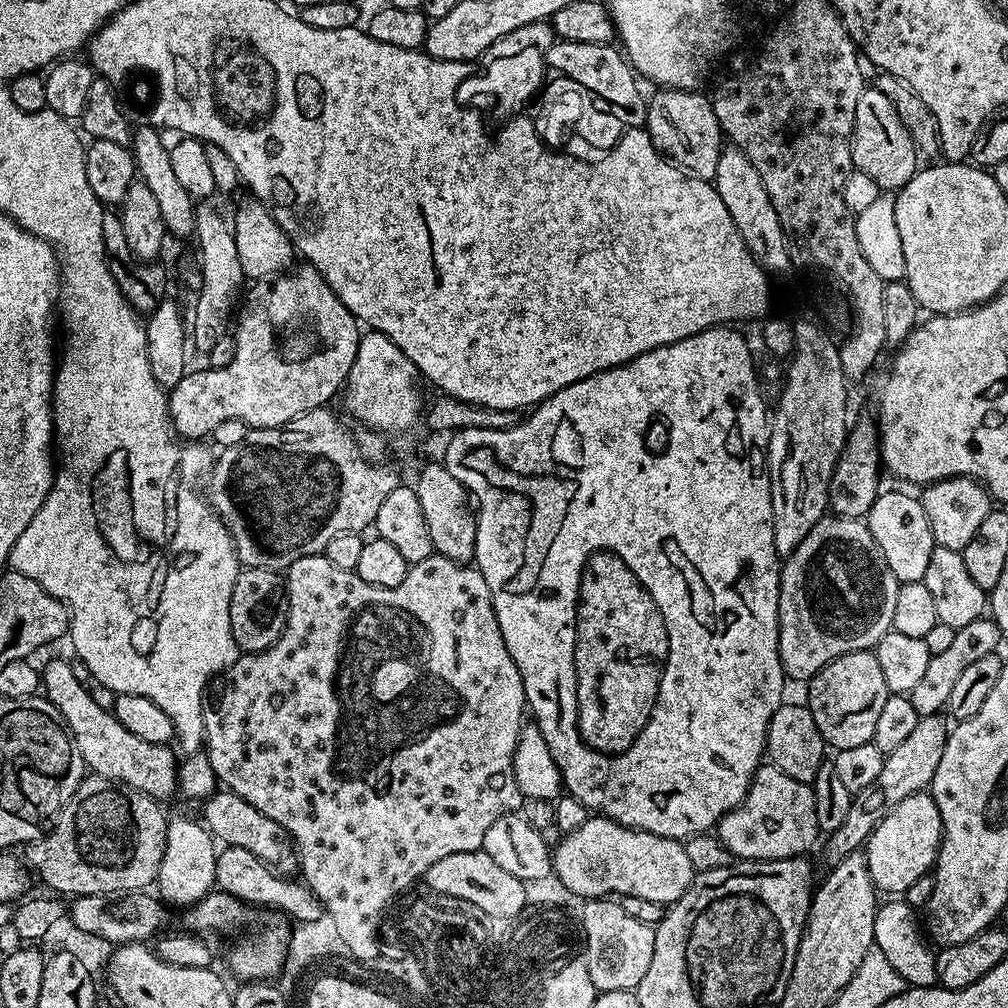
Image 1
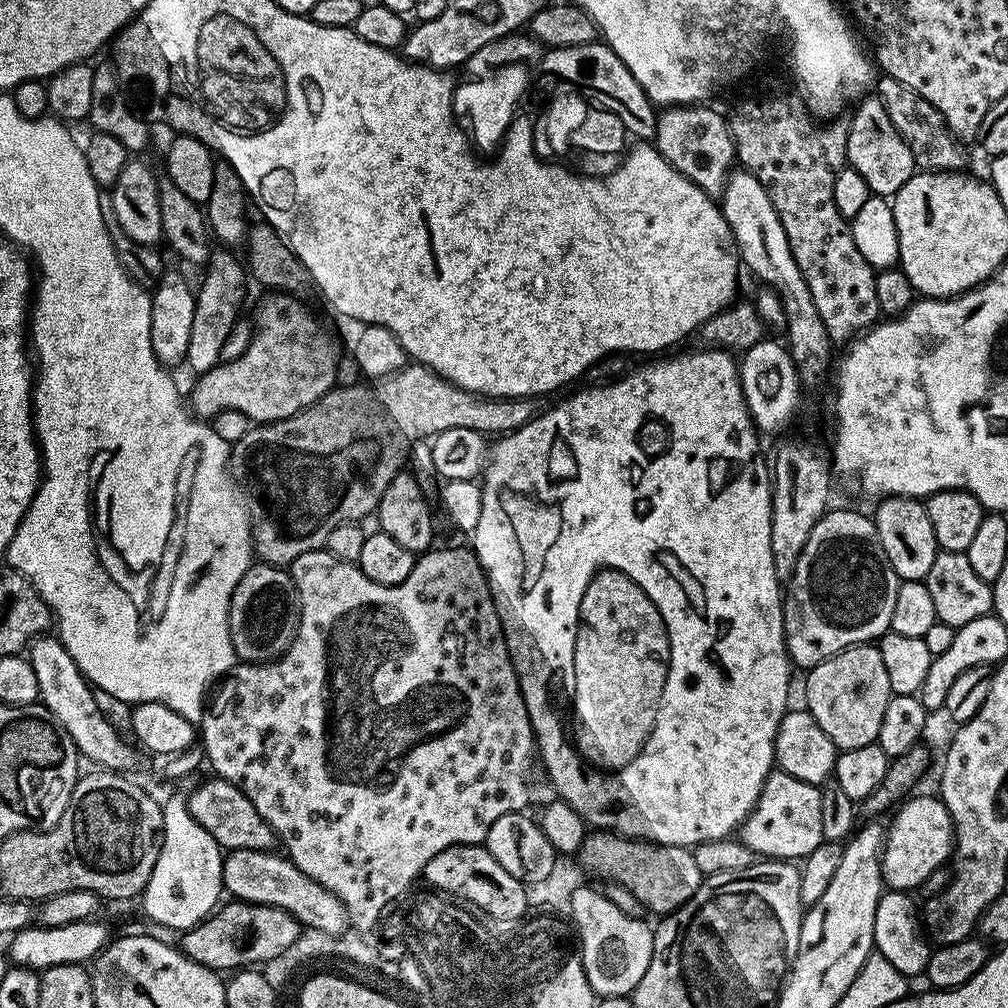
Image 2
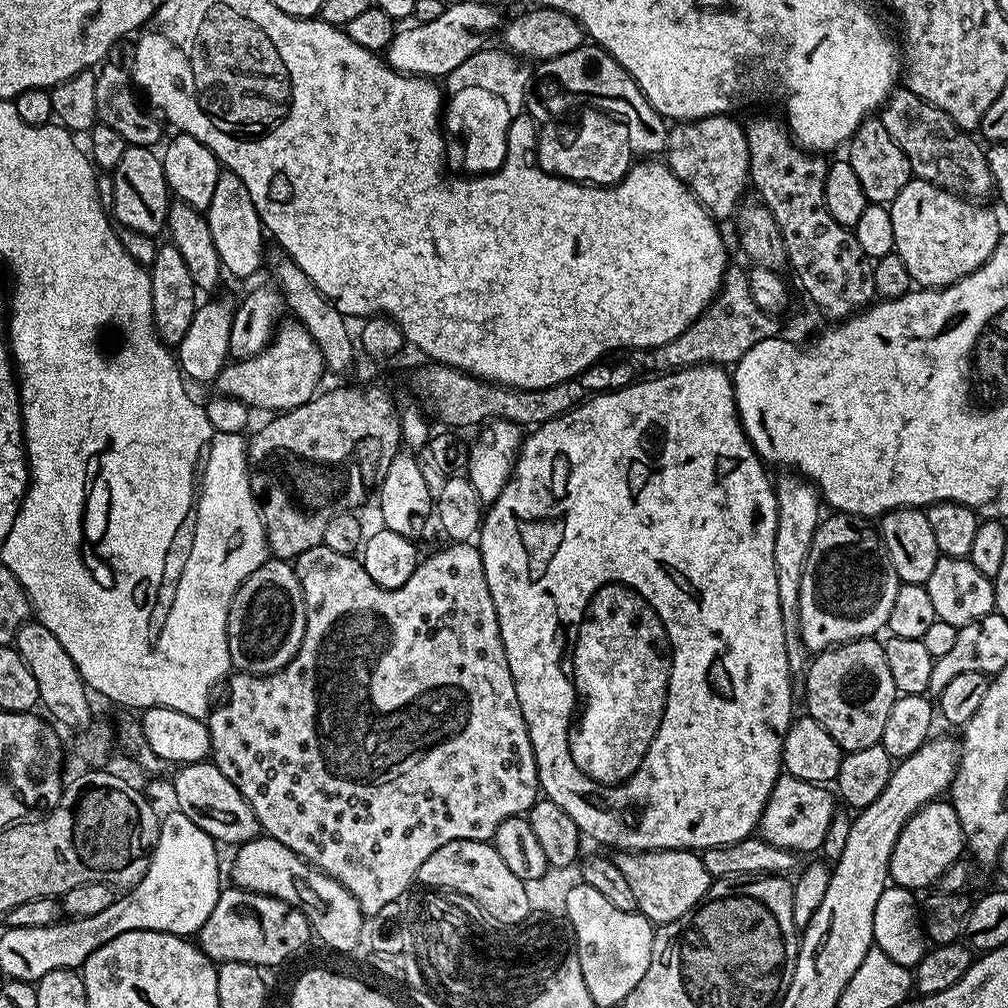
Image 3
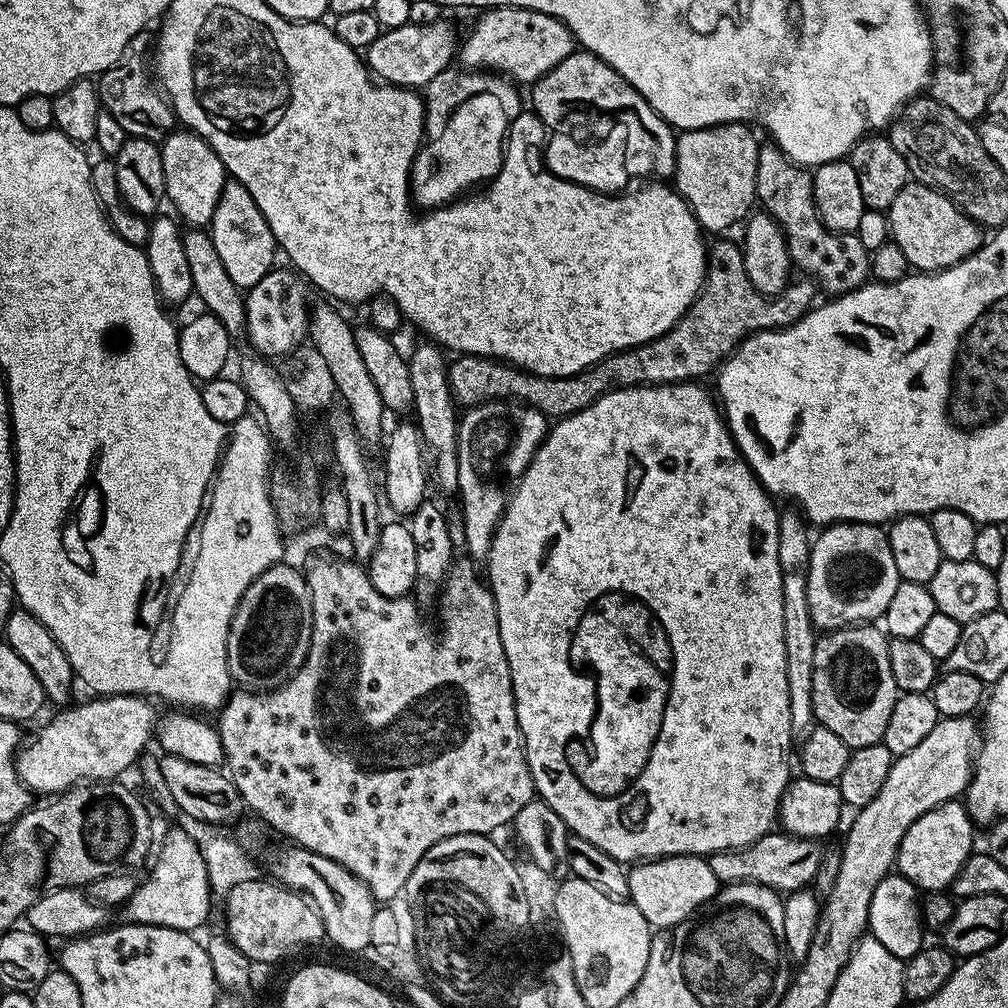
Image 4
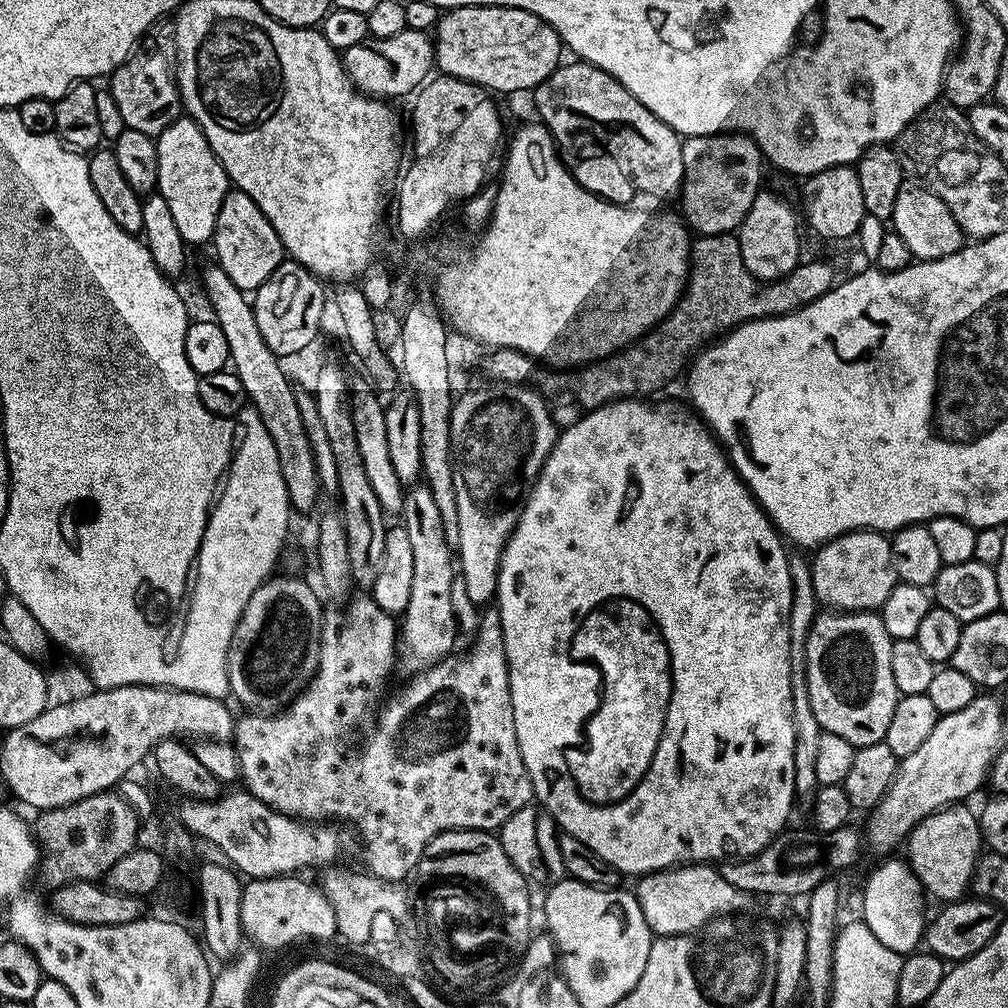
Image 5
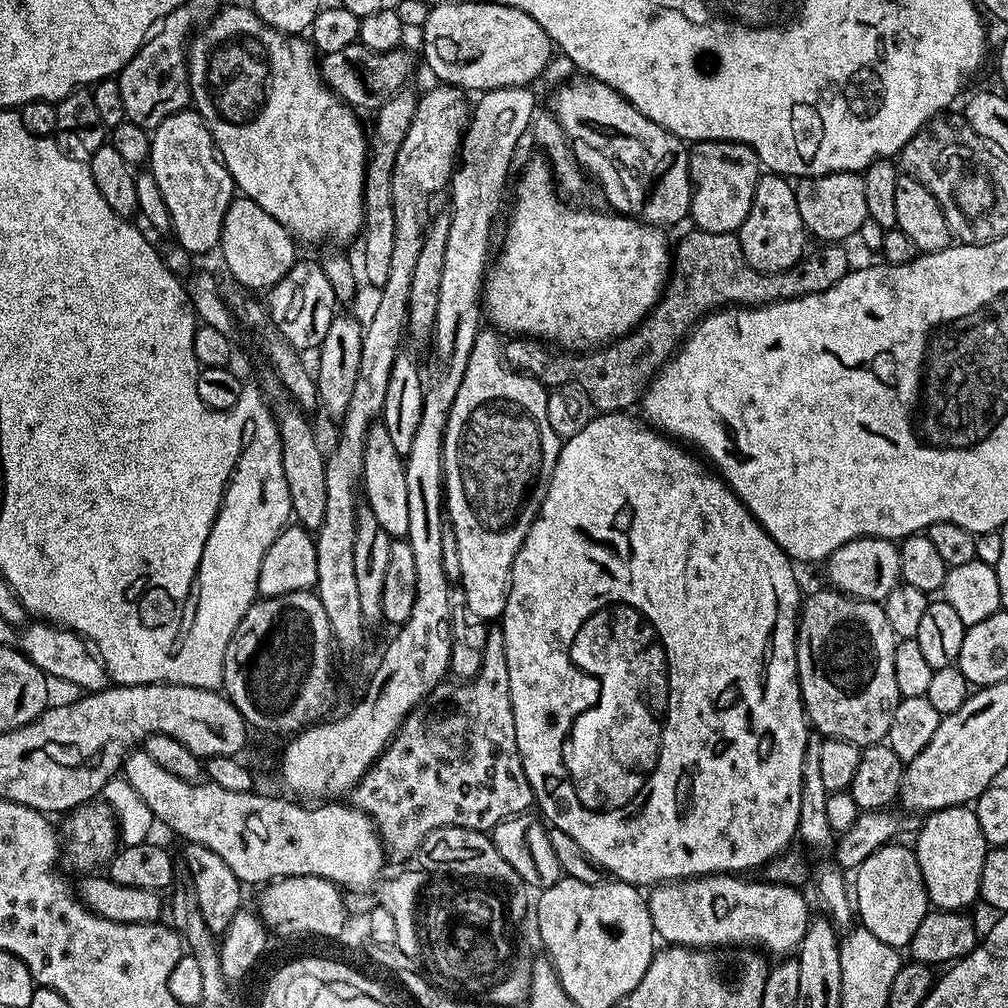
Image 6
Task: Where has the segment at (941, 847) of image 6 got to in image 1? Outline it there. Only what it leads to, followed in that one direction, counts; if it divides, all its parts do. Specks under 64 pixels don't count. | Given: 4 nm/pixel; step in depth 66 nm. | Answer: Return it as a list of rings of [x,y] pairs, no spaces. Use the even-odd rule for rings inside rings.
[[[927,791],[910,794],[910,798],[898,802],[898,806],[894,806],[894,810],[890,810],[890,814],[886,814],[886,818],[882,818],[882,822],[878,822],[878,826],[870,834],[868,843],[863,849],[863,854],[868,860],[870,878],[877,889],[897,888],[897,890],[903,890],[914,886],[914,882],[918,882],[918,878],[929,875],[933,871],[936,855],[940,853],[940,842],[943,839],[942,818],[931,794]]]

